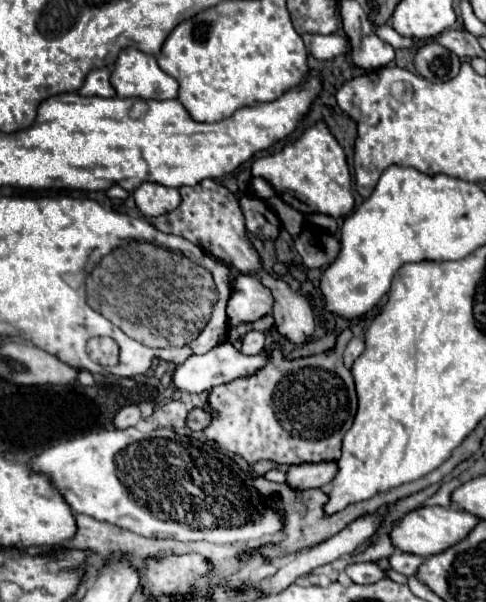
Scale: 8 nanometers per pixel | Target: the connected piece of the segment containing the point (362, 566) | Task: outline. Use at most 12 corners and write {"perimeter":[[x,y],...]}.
{"perimeter":[[355,563],[345,571],[355,583],[387,579],[377,563]]}

